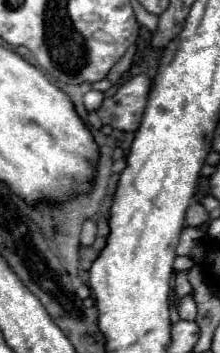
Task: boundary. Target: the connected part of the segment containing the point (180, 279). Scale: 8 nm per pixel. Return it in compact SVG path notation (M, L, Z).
M180 271L174 277L174 303L178 305L178 301L182 301L188 295L192 295L192 285L188 281L188 271Z

